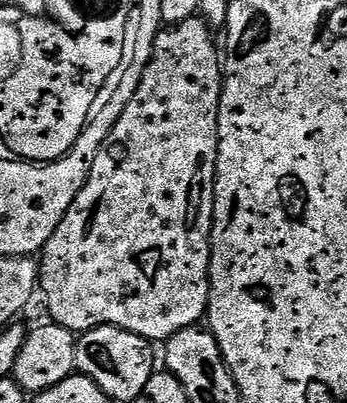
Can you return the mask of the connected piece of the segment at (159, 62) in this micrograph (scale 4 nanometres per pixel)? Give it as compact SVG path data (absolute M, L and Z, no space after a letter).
M201 16L189 17L179 25L159 28L154 49L150 52L150 62L142 72L140 83L130 102L124 107L120 119L107 135L102 150L90 164L90 177L86 186L76 195L72 207L64 215L60 227L48 239L40 254L40 293L46 296L49 320L55 325L71 329L81 335L101 325L115 325L124 331L132 331L151 343L165 343L172 335L185 329L195 328L198 321L207 316L210 308L210 247L214 236L214 184L218 181L218 108L224 84L224 57L218 54L214 42L215 30Z

